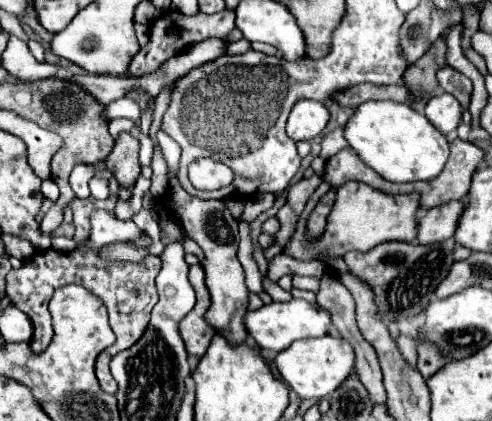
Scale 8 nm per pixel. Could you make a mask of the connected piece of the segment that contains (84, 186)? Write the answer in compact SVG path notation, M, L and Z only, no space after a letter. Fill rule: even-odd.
M76 164L76 168L70 174L70 186L76 192L76 198L88 198L88 180L96 174L96 170L90 164Z

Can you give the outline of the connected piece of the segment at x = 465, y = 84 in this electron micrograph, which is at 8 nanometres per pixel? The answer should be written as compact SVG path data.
M442 66L436 72L438 84L444 92L452 94L462 106L470 104L470 94L472 94L472 80L466 78L462 72L450 68L450 66Z

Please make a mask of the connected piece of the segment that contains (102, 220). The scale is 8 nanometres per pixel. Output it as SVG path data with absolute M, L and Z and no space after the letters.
M94 210L90 216L90 224L92 224L92 232L88 243L93 247L120 240L122 242L138 240L144 236L144 232L132 220L120 220L106 210Z

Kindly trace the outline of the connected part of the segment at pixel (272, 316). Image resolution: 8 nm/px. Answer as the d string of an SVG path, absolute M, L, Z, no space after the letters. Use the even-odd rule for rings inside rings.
M290 300L290 302L284 302L284 304L272 302L268 306L262 306L256 312L248 312L244 322L246 322L246 328L248 328L248 336L260 348L268 348L268 350L274 350L274 352L286 350L294 340L300 340L300 338L326 336L330 324L332 324L330 312L326 308L322 308L318 304L310 304L306 300Z

